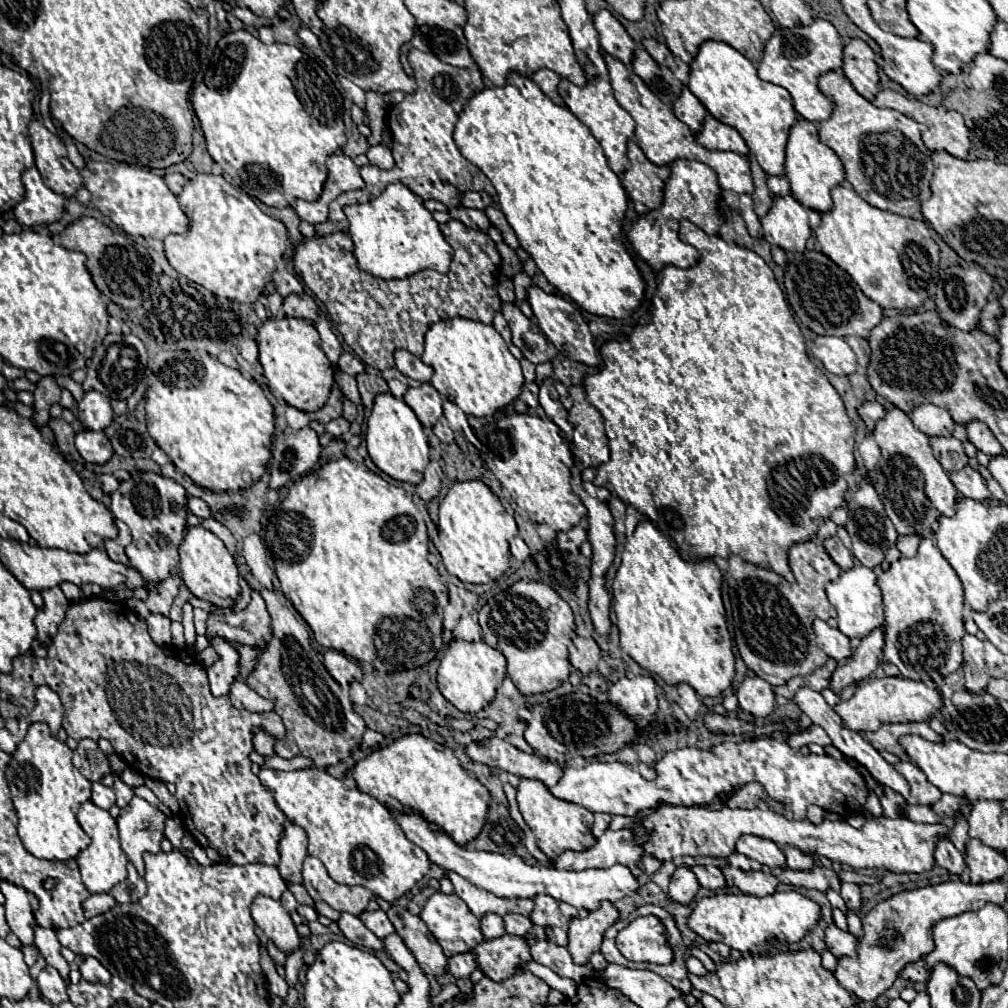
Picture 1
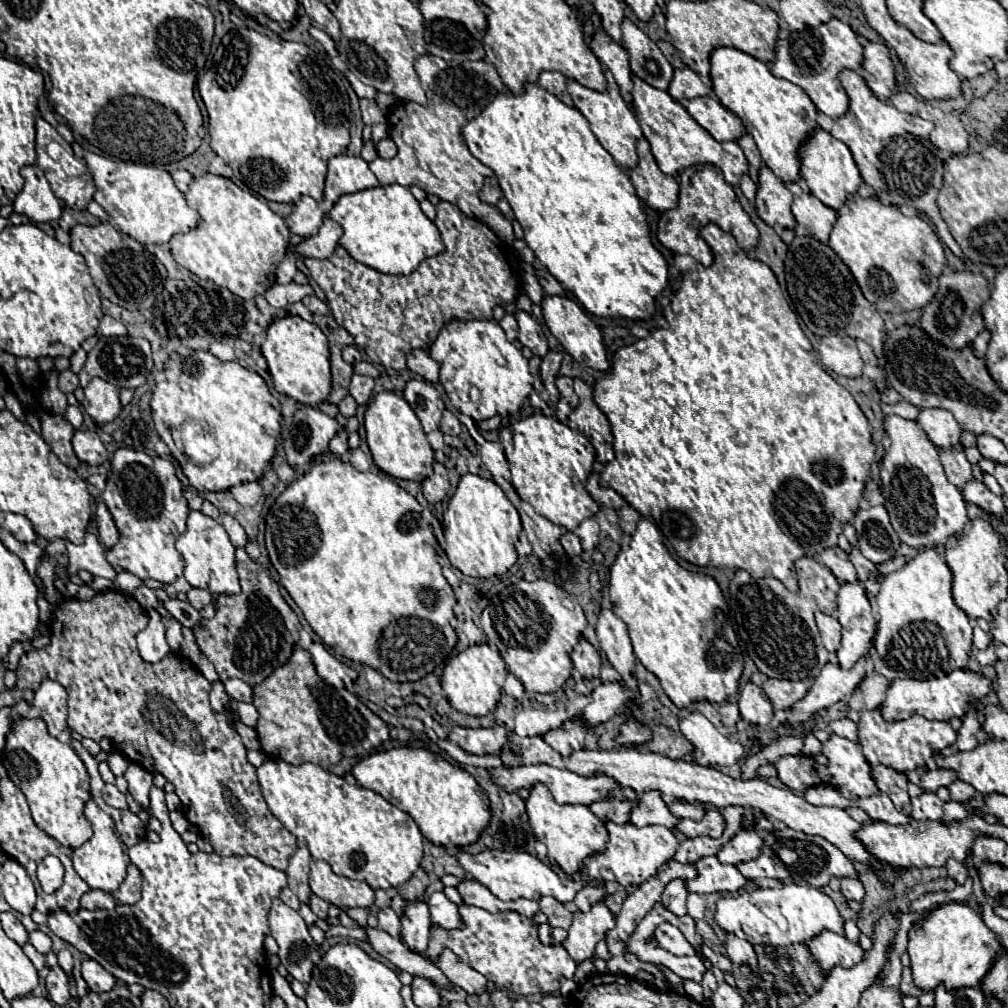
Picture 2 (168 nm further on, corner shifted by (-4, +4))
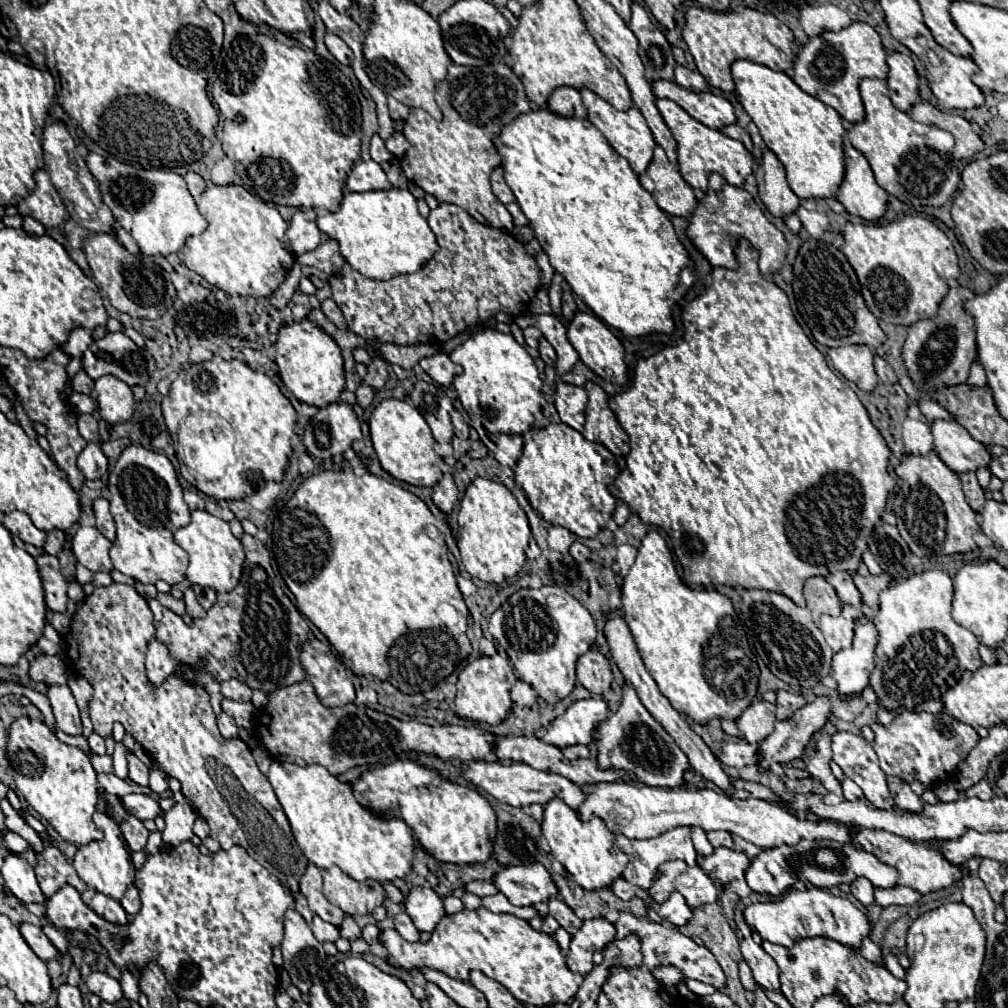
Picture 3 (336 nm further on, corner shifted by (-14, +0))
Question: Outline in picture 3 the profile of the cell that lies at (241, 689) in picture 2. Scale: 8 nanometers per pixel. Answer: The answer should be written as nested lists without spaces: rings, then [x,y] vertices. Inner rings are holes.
[[[238,679],[224,681],[222,683],[222,693],[224,693],[224,697],[230,697],[234,701],[250,701],[252,699],[252,689]]]

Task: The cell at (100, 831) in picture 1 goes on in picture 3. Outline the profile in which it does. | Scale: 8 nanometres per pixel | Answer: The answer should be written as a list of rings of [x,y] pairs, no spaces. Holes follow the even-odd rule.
[[[96,811],[96,813],[94,813],[94,823],[96,823],[98,829],[102,829],[104,839],[102,839],[102,841],[92,841],[92,843],[88,843],[86,847],[78,847],[76,857],[74,857],[72,863],[74,863],[76,873],[80,875],[80,879],[82,879],[88,887],[92,887],[92,889],[96,889],[96,891],[100,891],[100,893],[104,893],[104,895],[120,901],[120,899],[124,897],[126,889],[134,883],[130,853],[128,853],[128,849],[126,849],[126,845],[124,845],[122,831],[120,831],[120,827],[114,823],[114,819],[110,819],[104,811]]]

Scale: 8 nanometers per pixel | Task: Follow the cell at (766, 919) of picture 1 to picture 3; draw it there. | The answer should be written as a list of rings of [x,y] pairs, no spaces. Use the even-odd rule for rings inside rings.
[[[812,887],[806,891],[790,889],[782,895],[782,899],[776,901],[764,901],[764,903],[752,903],[744,909],[744,921],[764,939],[770,943],[778,943],[784,947],[792,947],[798,941],[806,937],[830,937],[834,941],[846,943],[848,947],[858,949],[862,939],[870,933],[870,923],[866,915],[856,909],[848,899],[836,897],[830,891]]]

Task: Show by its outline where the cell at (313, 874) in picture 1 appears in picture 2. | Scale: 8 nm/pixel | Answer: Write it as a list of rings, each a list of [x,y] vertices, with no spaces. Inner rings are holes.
[[[314,859],[310,863],[310,869],[310,887],[320,899],[334,903],[340,909],[368,909],[374,903],[374,891],[366,881],[352,881],[348,877],[340,877],[326,861]]]

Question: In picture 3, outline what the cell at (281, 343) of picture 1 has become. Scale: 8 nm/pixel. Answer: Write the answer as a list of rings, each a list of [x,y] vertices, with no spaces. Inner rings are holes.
[[[308,319],[286,325],[278,333],[274,351],[276,351],[274,361],[278,365],[278,375],[284,381],[286,389],[298,401],[314,407],[324,407],[338,401],[340,393],[344,391],[344,363],[340,347],[326,331],[322,331]]]

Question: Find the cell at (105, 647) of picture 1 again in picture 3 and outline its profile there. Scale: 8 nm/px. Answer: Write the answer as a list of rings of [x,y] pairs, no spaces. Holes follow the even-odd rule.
[[[112,583],[110,587],[98,587],[90,597],[84,599],[82,607],[74,613],[70,621],[70,633],[66,655],[72,665],[78,667],[78,675],[90,679],[94,687],[94,697],[88,703],[88,715],[94,723],[94,731],[104,739],[112,735],[112,725],[122,723],[126,733],[130,733],[156,761],[156,767],[168,777],[176,777],[182,783],[182,793],[192,801],[192,807],[210,825],[210,837],[220,843],[222,849],[240,845],[248,851],[252,859],[274,873],[292,891],[298,891],[298,881],[306,871],[308,859],[296,845],[290,831],[290,823],[278,805],[274,789],[266,775],[258,769],[248,745],[240,737],[224,739],[216,725],[216,715],[210,705],[210,695],[178,675],[170,675],[162,685],[152,685],[146,677],[144,651],[146,643],[156,635],[154,615],[142,595],[136,593],[132,585]]]

